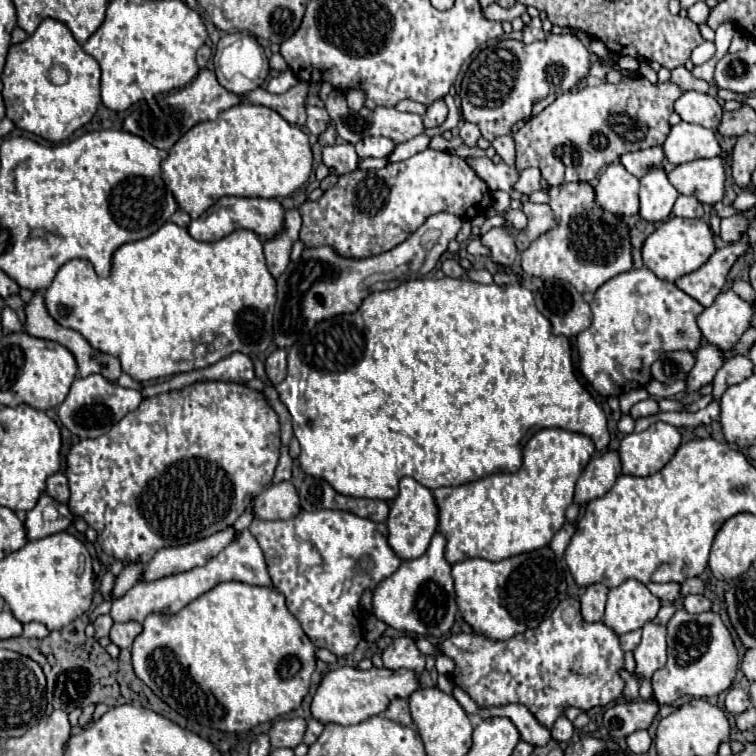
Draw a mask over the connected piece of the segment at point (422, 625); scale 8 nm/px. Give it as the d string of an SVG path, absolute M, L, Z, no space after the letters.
M437 532L427 552L415 560L405 560L373 590L373 614L387 626L419 636L443 636L455 622L457 604L451 578L451 566L445 560L445 538Z

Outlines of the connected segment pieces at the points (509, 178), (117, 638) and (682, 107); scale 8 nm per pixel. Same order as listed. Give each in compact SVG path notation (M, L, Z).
M487 156L469 158L469 164L473 164L473 170L487 182L491 190L499 188L503 192L511 192L519 178L519 172L513 166L507 166L505 162L493 164Z
M115 622L111 626L111 642L119 648L129 648L137 636L137 632L141 632L141 624L139 622Z
M685 92L677 102L675 102L675 112L681 116L681 120L699 124L703 128L715 130L717 124L721 122L721 112L723 108L711 94L701 94L701 92Z

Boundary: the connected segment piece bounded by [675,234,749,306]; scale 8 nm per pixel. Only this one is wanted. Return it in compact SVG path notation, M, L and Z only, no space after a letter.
M741 234L735 242L715 250L713 256L699 270L679 278L675 284L703 306L711 306L717 294L723 290L731 266L747 250L747 246L749 246L749 238L747 234Z

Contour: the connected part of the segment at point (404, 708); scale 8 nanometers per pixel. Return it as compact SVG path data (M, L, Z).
M393 698L387 706L387 710L383 712L385 718L393 720L393 722L399 722L399 724L405 724L405 726L411 726L413 720L411 720L411 714L409 714L409 704L407 704L407 698Z

